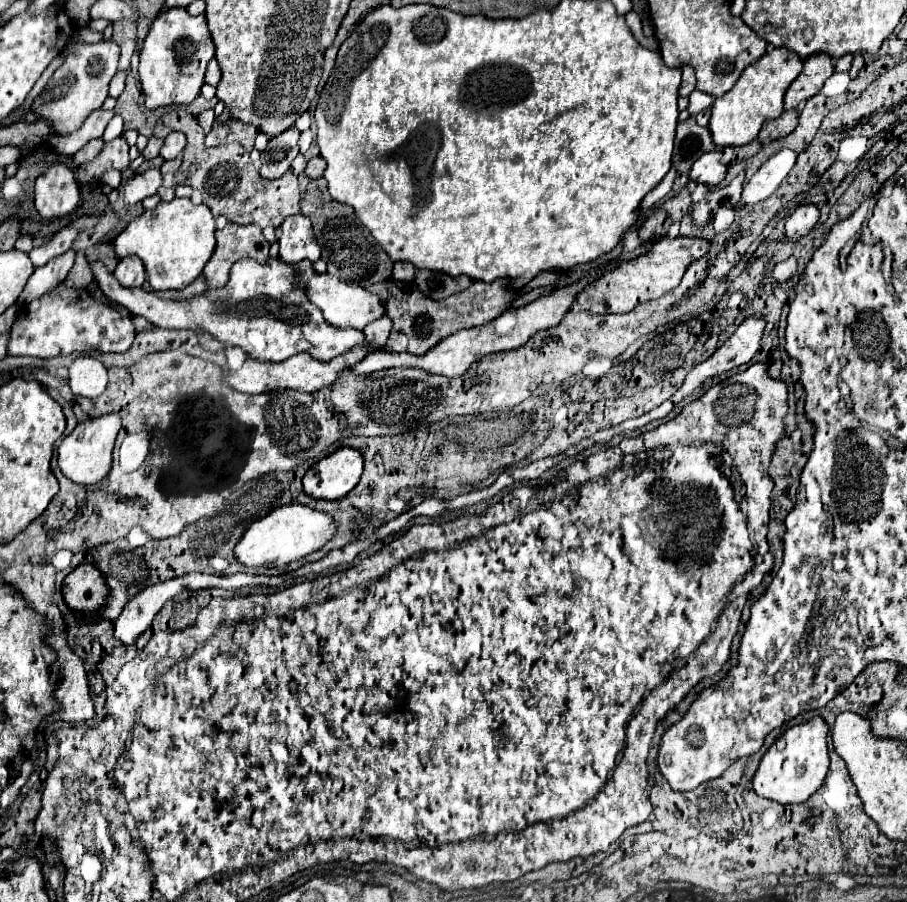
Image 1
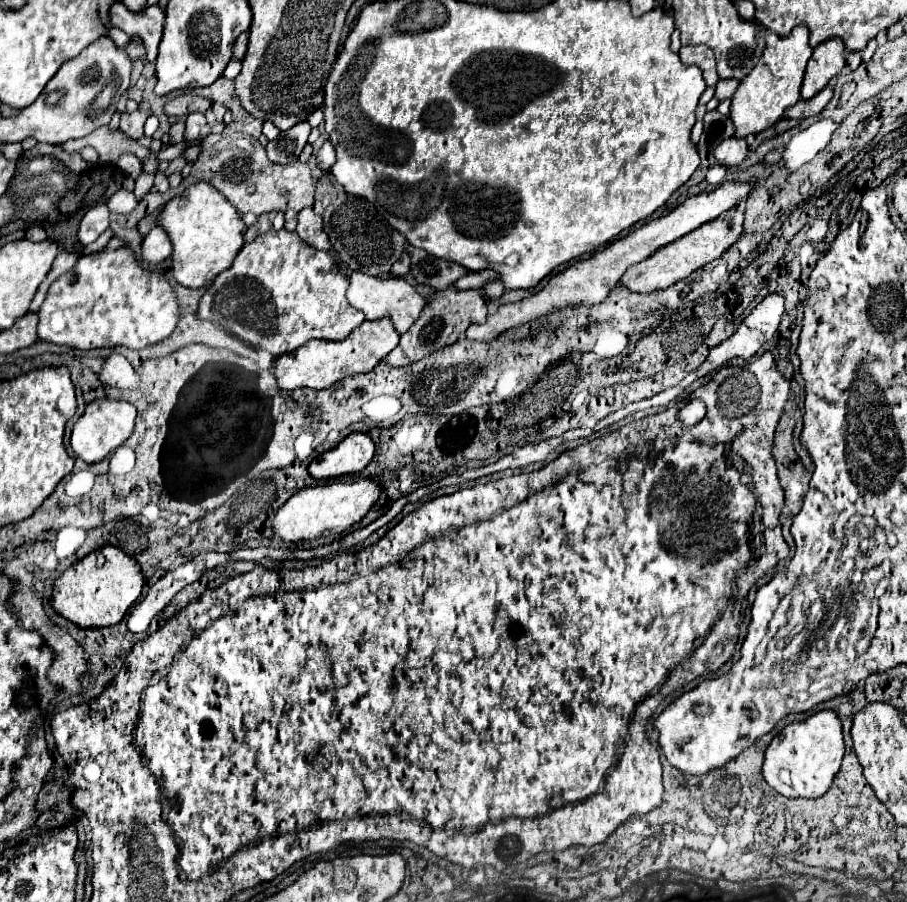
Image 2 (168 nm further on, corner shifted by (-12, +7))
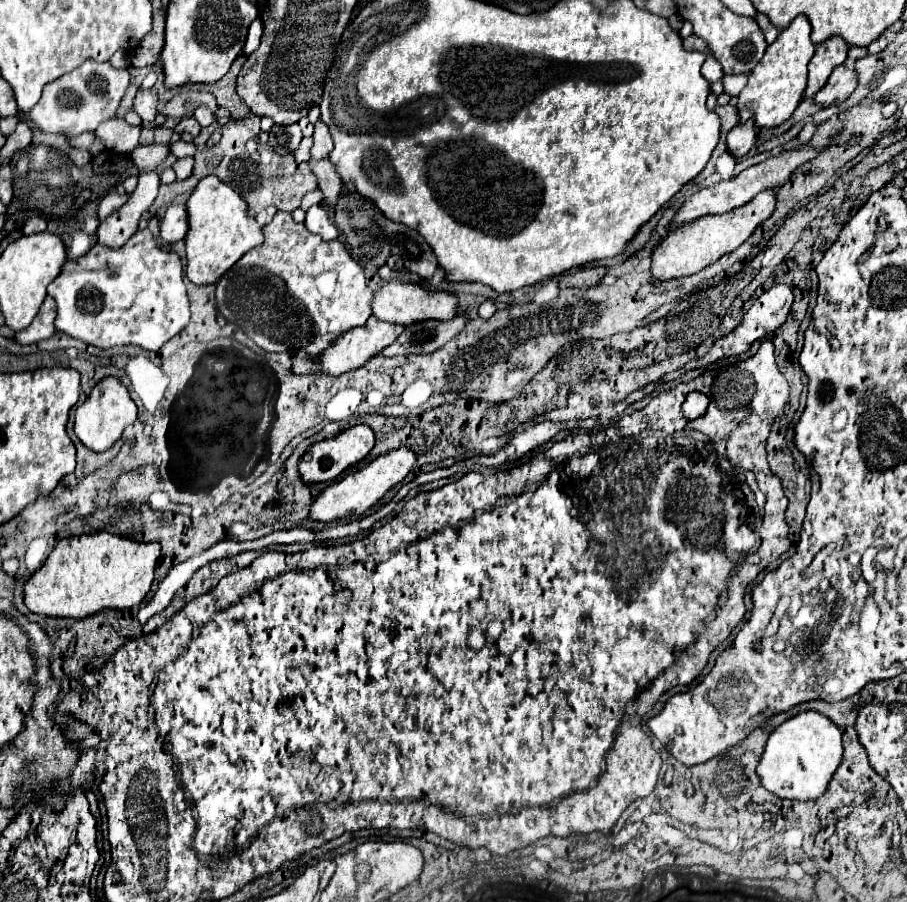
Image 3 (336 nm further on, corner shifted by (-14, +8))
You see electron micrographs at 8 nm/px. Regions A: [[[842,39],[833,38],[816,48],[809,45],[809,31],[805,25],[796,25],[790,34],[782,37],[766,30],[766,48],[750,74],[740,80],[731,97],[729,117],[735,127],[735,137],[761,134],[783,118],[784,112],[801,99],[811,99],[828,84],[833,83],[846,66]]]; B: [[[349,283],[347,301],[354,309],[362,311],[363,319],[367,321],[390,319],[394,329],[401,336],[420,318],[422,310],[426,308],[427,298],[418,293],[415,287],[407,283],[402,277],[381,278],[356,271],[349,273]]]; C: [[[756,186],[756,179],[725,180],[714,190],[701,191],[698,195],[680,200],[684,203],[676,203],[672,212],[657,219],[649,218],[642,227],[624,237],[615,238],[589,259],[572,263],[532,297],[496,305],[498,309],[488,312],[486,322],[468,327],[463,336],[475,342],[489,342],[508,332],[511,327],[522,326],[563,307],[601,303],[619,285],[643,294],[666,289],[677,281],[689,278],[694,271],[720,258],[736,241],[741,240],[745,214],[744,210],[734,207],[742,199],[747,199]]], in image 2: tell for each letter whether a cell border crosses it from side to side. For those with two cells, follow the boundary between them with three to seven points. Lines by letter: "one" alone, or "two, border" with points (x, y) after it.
A: two, border (813, 48), (805, 66), (800, 86), (801, 98)
B: one
C: two, border (733, 208), (724, 210), (634, 264), (621, 277), (620, 284)

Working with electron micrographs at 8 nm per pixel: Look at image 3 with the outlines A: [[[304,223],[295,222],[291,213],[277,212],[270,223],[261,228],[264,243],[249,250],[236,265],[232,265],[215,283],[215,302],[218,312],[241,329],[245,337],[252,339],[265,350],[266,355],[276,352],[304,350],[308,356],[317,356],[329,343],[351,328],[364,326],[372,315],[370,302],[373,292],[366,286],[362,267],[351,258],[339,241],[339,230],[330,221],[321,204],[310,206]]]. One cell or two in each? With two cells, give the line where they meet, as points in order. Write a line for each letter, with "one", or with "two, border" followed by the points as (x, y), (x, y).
A: two, border (303, 223), (302, 225), (309, 232), (316, 234), (325, 241), (334, 238), (338, 239)

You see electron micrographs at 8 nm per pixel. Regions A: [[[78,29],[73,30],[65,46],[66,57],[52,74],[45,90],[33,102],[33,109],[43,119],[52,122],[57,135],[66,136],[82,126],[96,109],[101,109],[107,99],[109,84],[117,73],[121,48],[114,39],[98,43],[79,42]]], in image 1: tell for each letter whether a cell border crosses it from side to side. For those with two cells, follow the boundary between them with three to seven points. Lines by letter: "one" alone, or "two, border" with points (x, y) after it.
A: one

